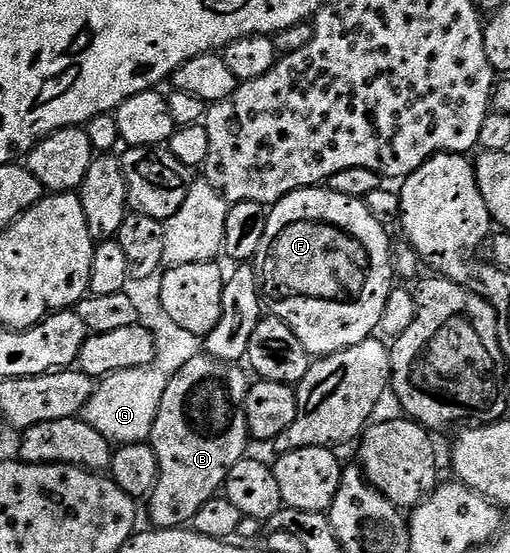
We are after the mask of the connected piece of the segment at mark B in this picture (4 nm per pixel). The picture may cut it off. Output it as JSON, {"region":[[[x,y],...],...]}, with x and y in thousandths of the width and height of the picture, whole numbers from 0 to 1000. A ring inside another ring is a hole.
{"region":[[[392,642],[353,664],[341,682],[325,691],[322,722],[306,750],[306,765],[290,799],[302,810],[310,832],[310,872],[294,890],[294,949],[304,957],[355,957],[378,944],[384,924],[408,910],[408,902],[429,897],[441,879],[455,844],[484,825],[482,797],[492,796],[482,763],[482,707],[486,687],[467,669],[465,658],[427,647]]]}

